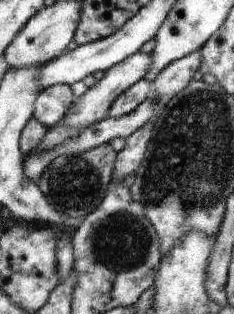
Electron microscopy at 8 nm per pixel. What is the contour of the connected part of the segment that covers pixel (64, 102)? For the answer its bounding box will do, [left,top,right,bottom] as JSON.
[33,84,75,128]

